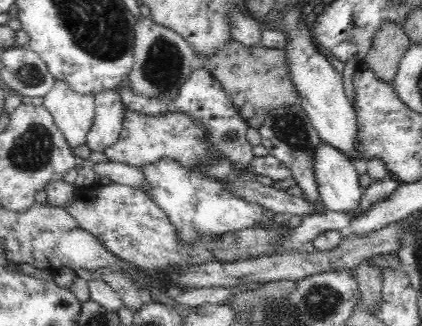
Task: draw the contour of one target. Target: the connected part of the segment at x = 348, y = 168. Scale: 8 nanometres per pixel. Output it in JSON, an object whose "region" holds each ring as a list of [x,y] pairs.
{"region":[[[330,145],[316,147],[314,175],[328,211],[350,215],[351,222],[360,218],[363,189],[359,184],[360,176],[348,156]]]}

